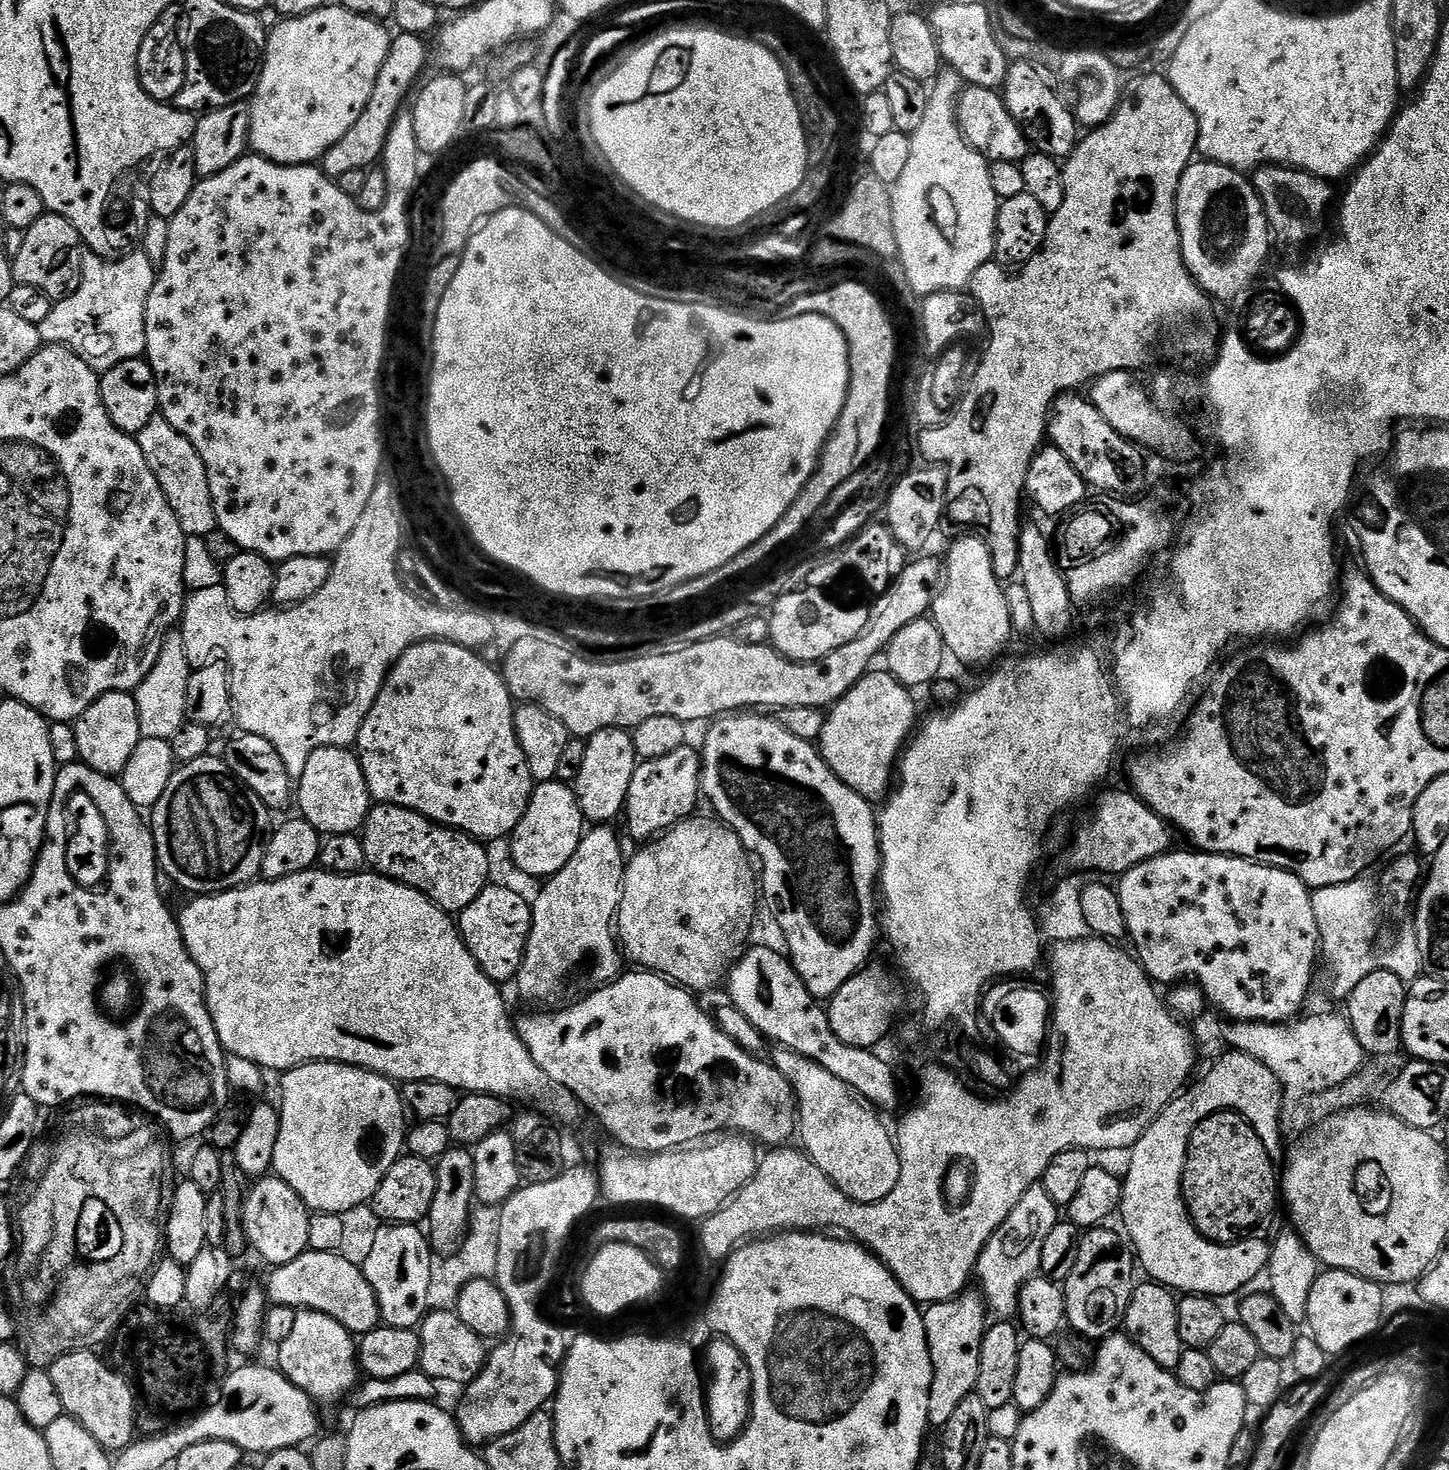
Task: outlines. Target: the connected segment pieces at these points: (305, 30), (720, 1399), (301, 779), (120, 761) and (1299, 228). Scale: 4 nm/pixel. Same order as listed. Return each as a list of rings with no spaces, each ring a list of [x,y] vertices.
[[[325,6],[316,12],[305,16],[294,16],[279,21],[281,24],[276,29],[268,32],[268,44],[264,48],[264,65],[258,78],[258,86],[250,97],[248,109],[248,148],[253,153],[275,164],[310,164],[315,165],[323,161],[326,150],[338,142],[349,130],[354,130],[354,122],[358,122],[362,110],[366,110],[366,102],[370,102],[370,94],[374,94],[374,82],[378,82],[378,70],[382,70],[382,62],[386,62],[386,54],[392,45],[393,33],[384,29],[381,21],[372,19],[371,16],[363,16],[357,12],[351,12],[339,6]]]
[[[712,1338],[708,1349],[702,1356],[702,1368],[706,1373],[706,1387],[704,1389],[704,1405],[708,1415],[710,1434],[714,1442],[722,1445],[737,1440],[740,1432],[748,1422],[750,1401],[752,1399],[752,1375],[748,1369],[746,1358],[729,1340]]]
[[[319,748],[310,754],[310,762],[306,762],[306,770],[298,777],[298,800],[300,796],[299,815],[308,820],[310,826],[317,829],[325,837],[346,834],[356,834],[363,829],[364,819],[368,816],[370,797],[366,778],[362,774],[359,755],[347,748]]]
[[[131,692],[102,694],[94,706],[90,706],[74,722],[78,738],[79,763],[98,770],[98,774],[119,777],[134,754],[134,746],[142,739],[138,726],[138,706]]]
[[[1262,164],[1250,176],[1258,198],[1264,207],[1269,229],[1288,244],[1304,244],[1324,228],[1328,207],[1333,207],[1333,185],[1329,181],[1301,172],[1299,168],[1286,168],[1283,164]]]

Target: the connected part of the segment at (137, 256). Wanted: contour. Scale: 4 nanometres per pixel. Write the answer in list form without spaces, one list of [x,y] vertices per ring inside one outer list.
[[[85,249],[79,288],[74,294],[57,301],[46,321],[38,325],[41,341],[45,345],[60,344],[71,349],[97,372],[108,371],[126,360],[141,359],[146,346],[146,302],[153,290],[156,273],[157,269],[142,250],[134,250],[120,260],[104,260],[96,252]]]

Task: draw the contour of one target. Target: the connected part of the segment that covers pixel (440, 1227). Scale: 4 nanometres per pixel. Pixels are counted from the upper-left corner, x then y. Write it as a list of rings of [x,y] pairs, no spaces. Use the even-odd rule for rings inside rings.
[[[453,1146],[435,1161],[436,1185],[434,1186],[434,1202],[430,1202],[430,1210],[426,1217],[426,1235],[437,1257],[451,1258],[464,1245],[468,1236],[468,1224],[472,1221],[475,1192],[475,1164],[473,1149],[468,1146]]]

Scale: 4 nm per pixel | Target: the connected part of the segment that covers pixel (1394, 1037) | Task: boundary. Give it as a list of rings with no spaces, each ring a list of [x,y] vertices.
[[[1374,970],[1374,974],[1362,978],[1361,984],[1350,994],[1346,1002],[1346,1017],[1361,1043],[1362,1050],[1369,1057],[1399,1053],[1402,1048],[1402,1014],[1406,1006],[1408,989],[1390,970]]]

